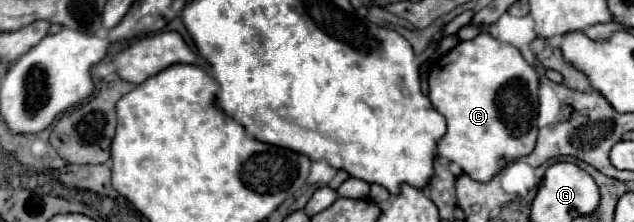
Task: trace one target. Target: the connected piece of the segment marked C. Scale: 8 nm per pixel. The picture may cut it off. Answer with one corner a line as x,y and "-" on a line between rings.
482,31
472,41
458,43
444,57
430,65
430,101
438,113
446,117
448,131
438,143
438,155
462,167
466,175
480,183
488,183
508,163
526,157
536,147
538,117
538,73
524,61
520,51
508,43
500,43

